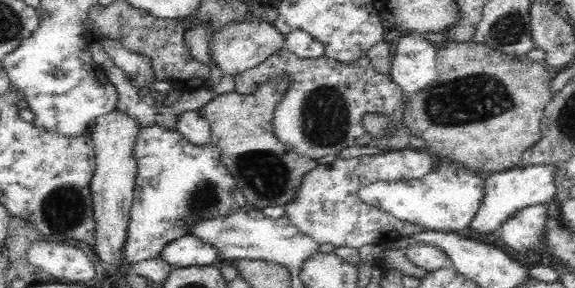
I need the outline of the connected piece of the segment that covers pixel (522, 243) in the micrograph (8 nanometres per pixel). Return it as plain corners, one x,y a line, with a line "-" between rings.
547,203
519,207
501,223
504,244
517,253
532,249
541,238
547,215

